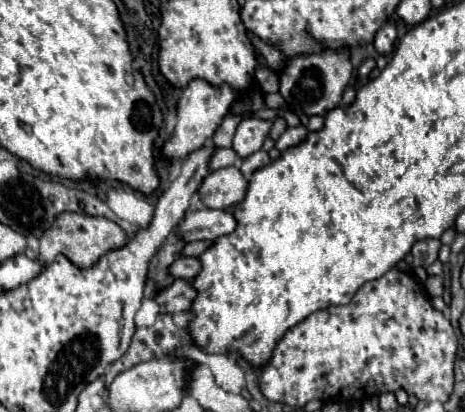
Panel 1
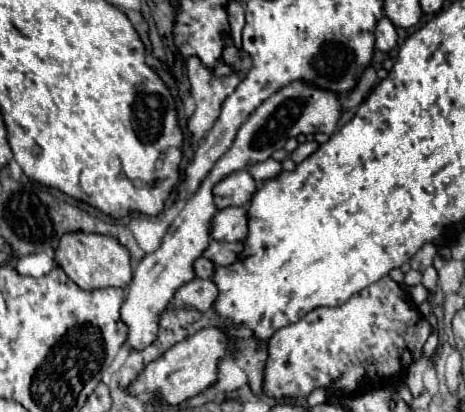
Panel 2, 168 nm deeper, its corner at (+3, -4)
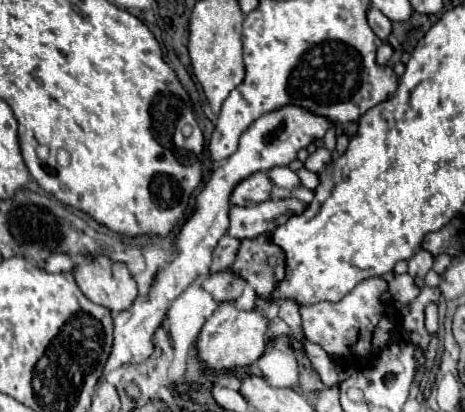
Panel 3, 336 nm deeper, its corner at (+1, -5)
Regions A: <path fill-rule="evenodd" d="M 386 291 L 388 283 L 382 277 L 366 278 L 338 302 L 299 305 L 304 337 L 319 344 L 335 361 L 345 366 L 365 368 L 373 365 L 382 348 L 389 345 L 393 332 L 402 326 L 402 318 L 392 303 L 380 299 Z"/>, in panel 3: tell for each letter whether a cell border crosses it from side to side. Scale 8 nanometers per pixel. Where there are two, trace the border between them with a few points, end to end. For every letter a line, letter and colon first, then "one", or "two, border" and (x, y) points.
A: one

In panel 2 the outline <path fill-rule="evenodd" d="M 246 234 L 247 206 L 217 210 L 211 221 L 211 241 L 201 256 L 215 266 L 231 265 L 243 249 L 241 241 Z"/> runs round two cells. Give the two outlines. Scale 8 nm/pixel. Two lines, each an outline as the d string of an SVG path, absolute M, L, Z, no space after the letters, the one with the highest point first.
M247 206L217 210L211 221L211 239L241 242L248 234Z
M211 239L202 257L208 258L215 266L227 266L236 261L243 249L242 242L226 242Z

